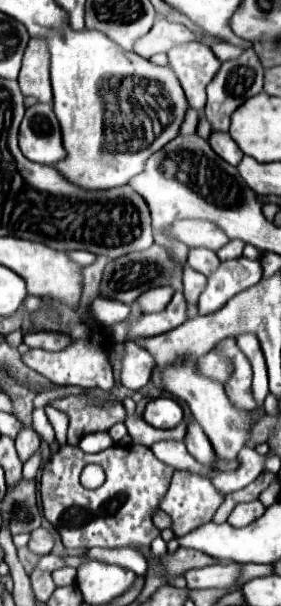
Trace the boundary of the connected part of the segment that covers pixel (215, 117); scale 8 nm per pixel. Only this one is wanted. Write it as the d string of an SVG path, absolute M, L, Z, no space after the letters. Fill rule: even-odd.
M252 47L242 51L240 57L224 61L218 73L214 75L214 79L210 81L210 85L206 87L206 95L208 95L206 117L212 123L212 129L228 131L230 115L234 113L234 109L238 109L246 99L258 95L262 91L262 81L264 81L264 67L260 65L260 59Z

